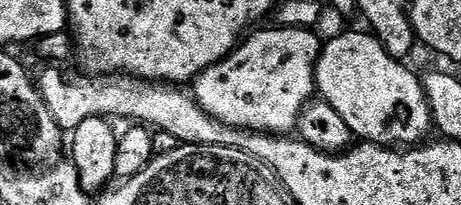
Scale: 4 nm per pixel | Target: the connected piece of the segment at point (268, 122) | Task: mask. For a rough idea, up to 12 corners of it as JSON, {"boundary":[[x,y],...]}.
{"boundary":[[249,33],[194,80],[235,130],[288,136],[317,93],[322,38]]}

